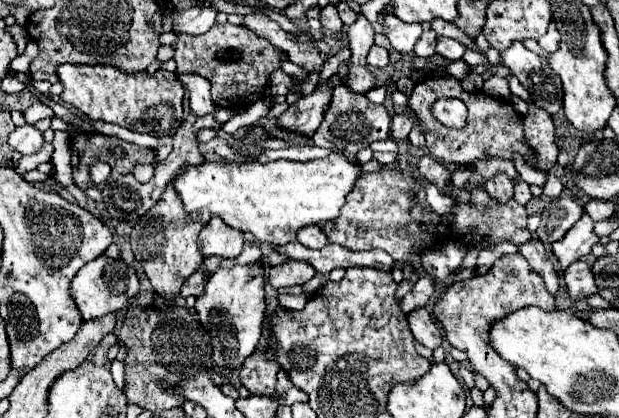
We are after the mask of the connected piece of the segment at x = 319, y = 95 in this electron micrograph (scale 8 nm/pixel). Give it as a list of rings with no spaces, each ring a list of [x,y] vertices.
[[[333,74],[331,78],[327,78],[323,84],[315,86],[315,90],[303,98],[299,98],[295,104],[291,104],[279,118],[277,124],[281,128],[305,134],[305,136],[313,136],[313,132],[319,128],[319,124],[323,122],[323,114],[327,110],[327,106],[331,104],[331,92],[343,84],[339,74]]]

